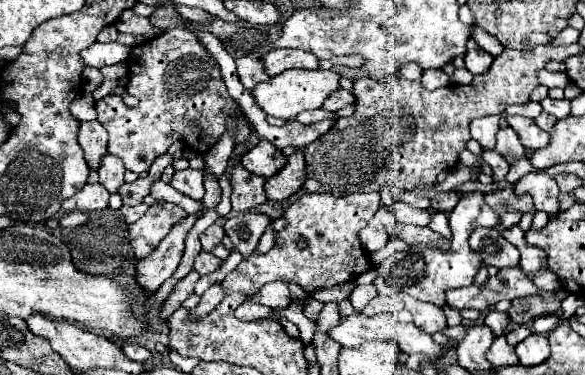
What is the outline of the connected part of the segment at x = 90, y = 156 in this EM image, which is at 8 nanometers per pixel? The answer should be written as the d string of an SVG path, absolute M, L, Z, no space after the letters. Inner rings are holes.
M98 120L92 122L82 122L80 132L78 132L78 144L84 150L84 158L90 166L90 170L98 170L100 162L106 154L106 142L108 142L108 132Z

